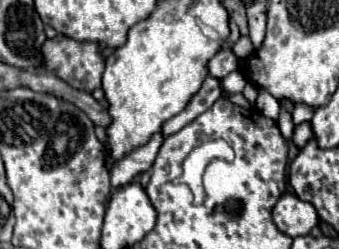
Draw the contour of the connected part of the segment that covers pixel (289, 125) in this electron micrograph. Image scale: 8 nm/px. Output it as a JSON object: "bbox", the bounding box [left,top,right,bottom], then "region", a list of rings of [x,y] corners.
{"bbox":[277,106,295,140],"region":[[[281,106],[281,114],[279,114],[277,124],[279,124],[281,134],[289,140],[289,138],[293,136],[293,128],[295,128],[295,124],[293,124],[293,120],[291,120],[291,114],[289,114],[289,112],[287,112],[287,108],[283,108],[283,106]]]}

